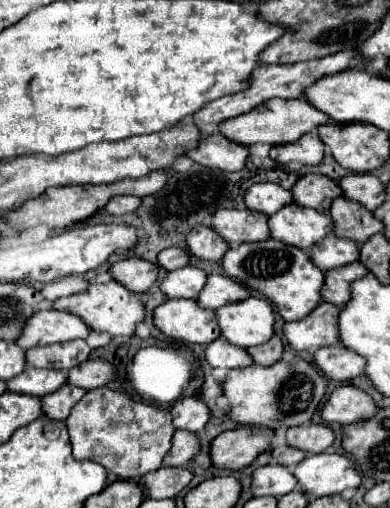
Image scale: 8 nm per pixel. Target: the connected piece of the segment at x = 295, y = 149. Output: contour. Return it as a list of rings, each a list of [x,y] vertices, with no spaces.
[[[308,133],[296,143],[274,145],[270,157],[282,165],[288,165],[290,161],[298,161],[302,165],[320,165],[324,159],[324,143],[318,135]]]

